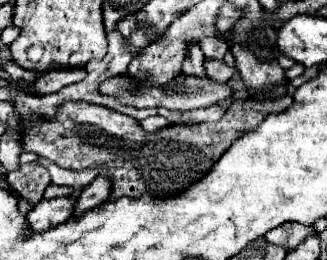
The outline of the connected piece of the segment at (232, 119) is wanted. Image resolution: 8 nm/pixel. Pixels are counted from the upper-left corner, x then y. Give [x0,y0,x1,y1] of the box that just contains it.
[24,94,292,200]

